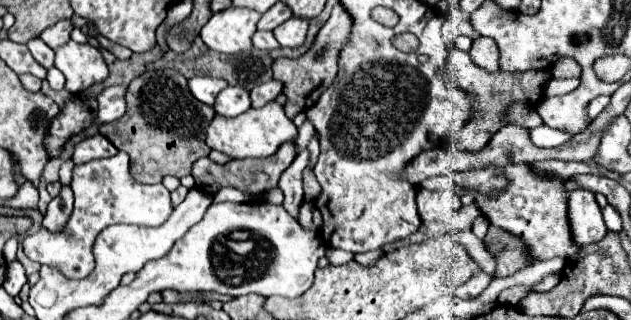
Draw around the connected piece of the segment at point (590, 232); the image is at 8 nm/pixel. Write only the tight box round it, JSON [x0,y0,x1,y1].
[568,190,606,246]

